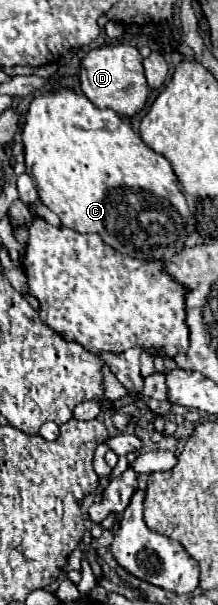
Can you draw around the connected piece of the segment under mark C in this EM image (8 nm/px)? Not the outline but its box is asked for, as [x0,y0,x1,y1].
[25,89,195,259]

